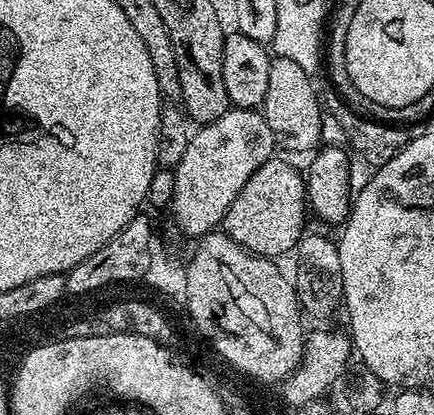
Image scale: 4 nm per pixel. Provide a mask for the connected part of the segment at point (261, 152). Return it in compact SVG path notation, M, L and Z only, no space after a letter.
M232 108L217 120L200 125L185 148L175 171L175 195L169 213L175 217L175 226L191 240L212 233L222 223L229 204L245 188L249 176L273 157L277 141L258 109Z

